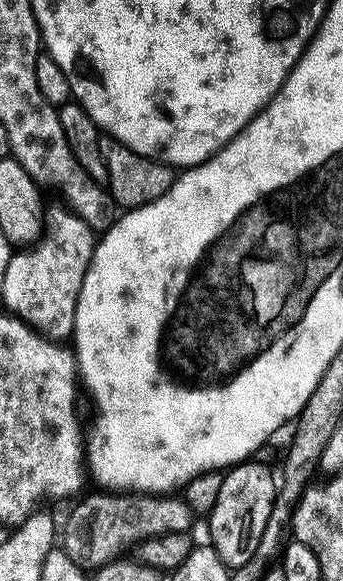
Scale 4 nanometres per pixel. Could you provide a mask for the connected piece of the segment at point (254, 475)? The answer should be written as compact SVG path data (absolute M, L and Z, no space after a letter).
M256 461L235 464L225 474L218 502L206 519L208 531L212 534L210 545L221 561L229 565L239 565L254 557L254 549L258 549L258 541L262 541L262 529L266 529L266 521L270 521L276 500L277 476L272 476L272 471L266 464L252 462Z

